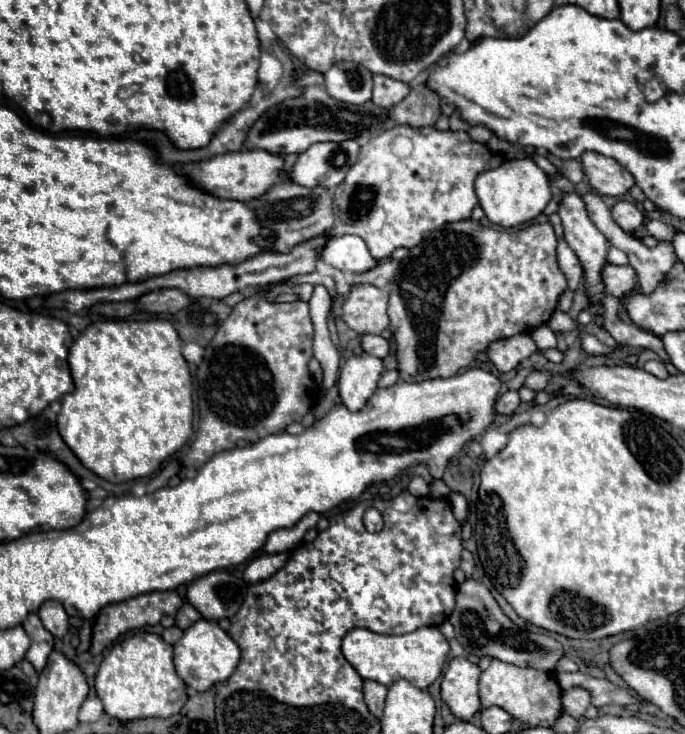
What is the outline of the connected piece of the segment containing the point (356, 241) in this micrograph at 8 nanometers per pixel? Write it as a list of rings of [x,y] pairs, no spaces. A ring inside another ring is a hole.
[[[327,236],[319,258],[341,272],[365,272],[377,264],[359,236]]]

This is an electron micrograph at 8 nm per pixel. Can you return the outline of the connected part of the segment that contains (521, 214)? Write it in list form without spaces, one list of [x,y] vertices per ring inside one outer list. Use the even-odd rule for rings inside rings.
[[[531,158],[509,160],[503,162],[499,168],[481,172],[475,178],[475,192],[485,216],[493,224],[499,224],[503,228],[513,228],[537,218],[551,200],[551,186],[547,182],[547,174]]]

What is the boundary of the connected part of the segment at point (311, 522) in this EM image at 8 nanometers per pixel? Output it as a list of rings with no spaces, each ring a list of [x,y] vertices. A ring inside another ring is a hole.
[[[311,512],[311,514],[305,514],[301,518],[301,522],[293,528],[287,528],[287,530],[275,530],[275,534],[271,534],[271,538],[267,540],[263,552],[267,554],[275,554],[275,552],[285,552],[285,550],[291,550],[295,548],[301,540],[303,540],[303,534],[309,530],[309,528],[315,528],[319,520],[319,514]]]

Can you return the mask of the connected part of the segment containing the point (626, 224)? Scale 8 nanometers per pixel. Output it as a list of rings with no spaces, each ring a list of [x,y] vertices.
[[[619,200],[611,208],[611,216],[625,232],[635,232],[643,224],[643,212],[633,202],[627,200]]]

